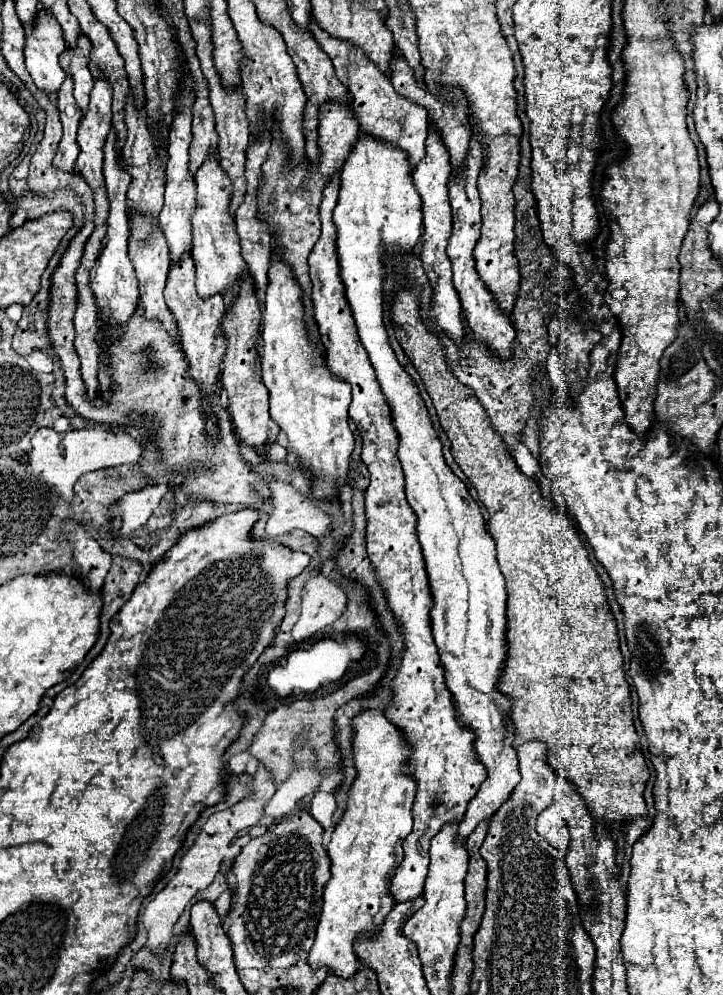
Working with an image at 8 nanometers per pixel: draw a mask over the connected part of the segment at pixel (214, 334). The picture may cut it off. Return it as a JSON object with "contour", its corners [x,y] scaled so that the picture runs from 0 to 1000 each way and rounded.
{"contour":[[[263,253],[252,255],[246,263],[235,265],[227,299],[246,324],[252,350],[263,362],[263,376],[268,376],[268,382],[274,384],[274,388],[279,388],[282,396],[296,394],[302,378],[304,378],[304,364],[313,352],[313,340],[307,334],[307,320],[313,316],[313,308],[304,295],[296,295],[290,299],[274,297],[271,287],[268,287],[268,261]]]}

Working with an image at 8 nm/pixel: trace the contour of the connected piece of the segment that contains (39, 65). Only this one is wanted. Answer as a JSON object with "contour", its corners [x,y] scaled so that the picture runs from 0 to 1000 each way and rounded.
{"contour":[[[53,8],[47,24],[36,36],[33,56],[36,68],[47,78],[50,86],[72,98],[77,96],[91,78],[80,62],[89,48],[91,42],[86,38],[86,28],[80,26],[80,20],[72,14],[66,14],[66,10]]]}

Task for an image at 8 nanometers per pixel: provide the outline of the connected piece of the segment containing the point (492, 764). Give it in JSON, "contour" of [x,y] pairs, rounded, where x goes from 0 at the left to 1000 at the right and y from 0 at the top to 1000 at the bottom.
{"contour":[[[498,133],[473,167],[470,185],[467,205],[462,209],[470,277],[498,342],[515,362],[528,394],[542,408],[545,428],[553,438],[550,460],[562,476],[564,505],[578,519],[578,541],[600,603],[595,613],[598,637],[614,669],[617,689],[625,697],[633,726],[656,736],[656,756],[675,778],[658,802],[650,804],[642,826],[633,830],[631,846],[642,846],[664,824],[678,822],[705,802],[711,790],[719,786],[716,762],[708,752],[711,730],[700,720],[705,718],[708,702],[700,702],[686,691],[700,657],[697,579],[689,571],[686,547],[669,531],[664,509],[647,496],[645,486],[614,464],[611,446],[598,430],[589,408],[570,380],[550,366],[528,324],[528,251],[570,251],[581,241],[584,229],[584,203],[573,189],[564,155],[539,143]]]}

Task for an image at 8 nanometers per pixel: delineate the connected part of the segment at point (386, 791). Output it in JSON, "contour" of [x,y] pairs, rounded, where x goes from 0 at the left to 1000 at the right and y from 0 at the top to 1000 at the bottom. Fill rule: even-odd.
{"contour":[[[506,714],[487,728],[492,734],[490,768],[495,780],[481,796],[481,812],[454,848],[459,882],[448,890],[437,945],[426,959],[432,975],[451,971],[470,983],[487,983],[495,975],[495,963],[487,955],[495,939],[520,941],[545,911],[537,892],[545,874],[559,862],[556,846],[570,836],[570,806],[575,798],[573,782],[562,778],[567,750],[553,742],[553,734],[526,714]]]}

